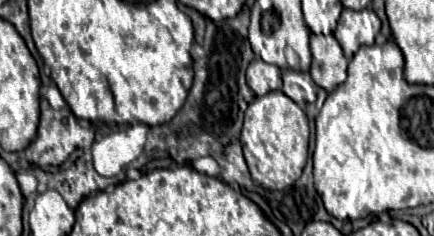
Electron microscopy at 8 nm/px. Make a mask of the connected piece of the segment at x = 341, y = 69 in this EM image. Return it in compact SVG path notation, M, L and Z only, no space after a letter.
M310 36L310 52L312 52L312 66L310 76L314 82L324 88L326 92L334 90L338 84L346 80L348 60L338 46L338 40L330 36Z

